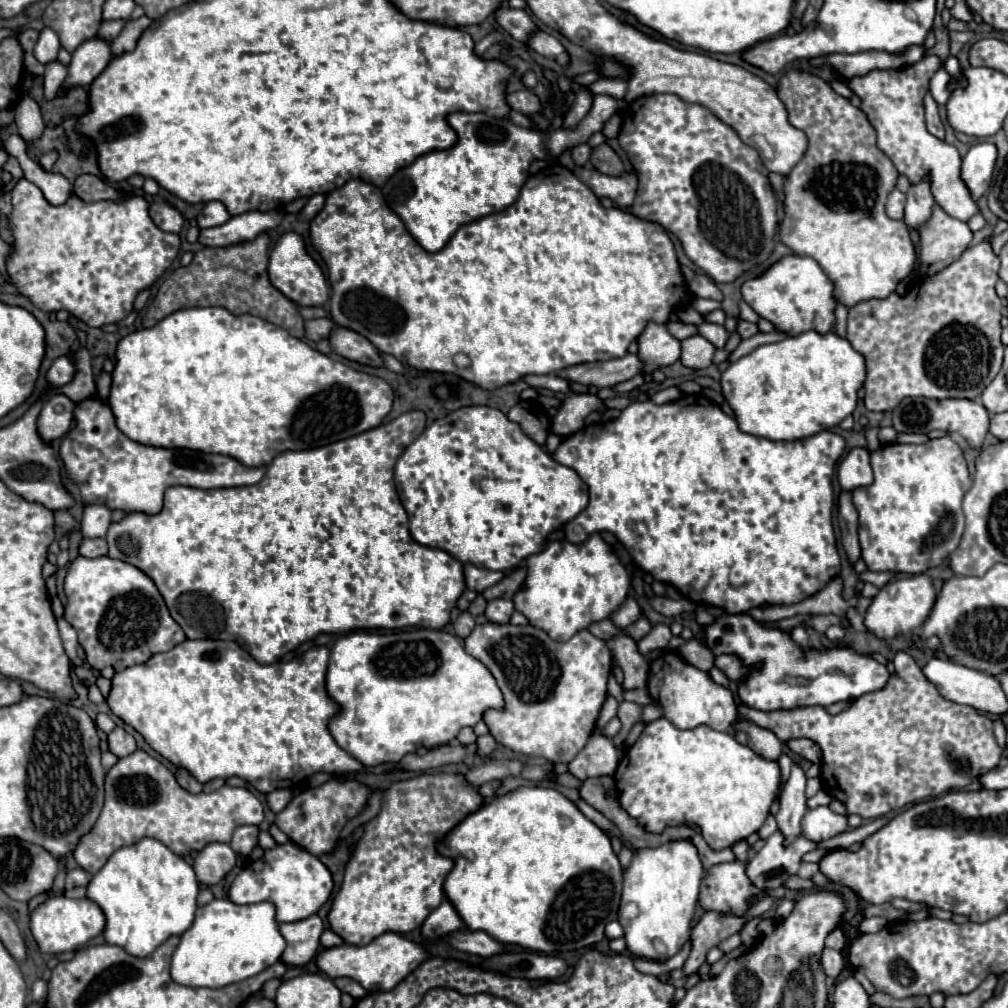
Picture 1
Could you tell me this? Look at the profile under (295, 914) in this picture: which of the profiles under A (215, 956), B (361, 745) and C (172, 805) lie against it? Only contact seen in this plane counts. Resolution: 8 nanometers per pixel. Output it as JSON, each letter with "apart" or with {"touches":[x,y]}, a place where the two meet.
{"A":{"touches":[256,902]},"B":"apart","C":"apart"}

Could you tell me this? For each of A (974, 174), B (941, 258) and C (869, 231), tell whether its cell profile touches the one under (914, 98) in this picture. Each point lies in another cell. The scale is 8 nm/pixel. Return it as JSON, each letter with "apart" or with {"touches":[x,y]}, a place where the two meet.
{"A":{"touches":[965,182]},"B":{"touches":[950,214]},"C":{"touches":[876,140]}}

